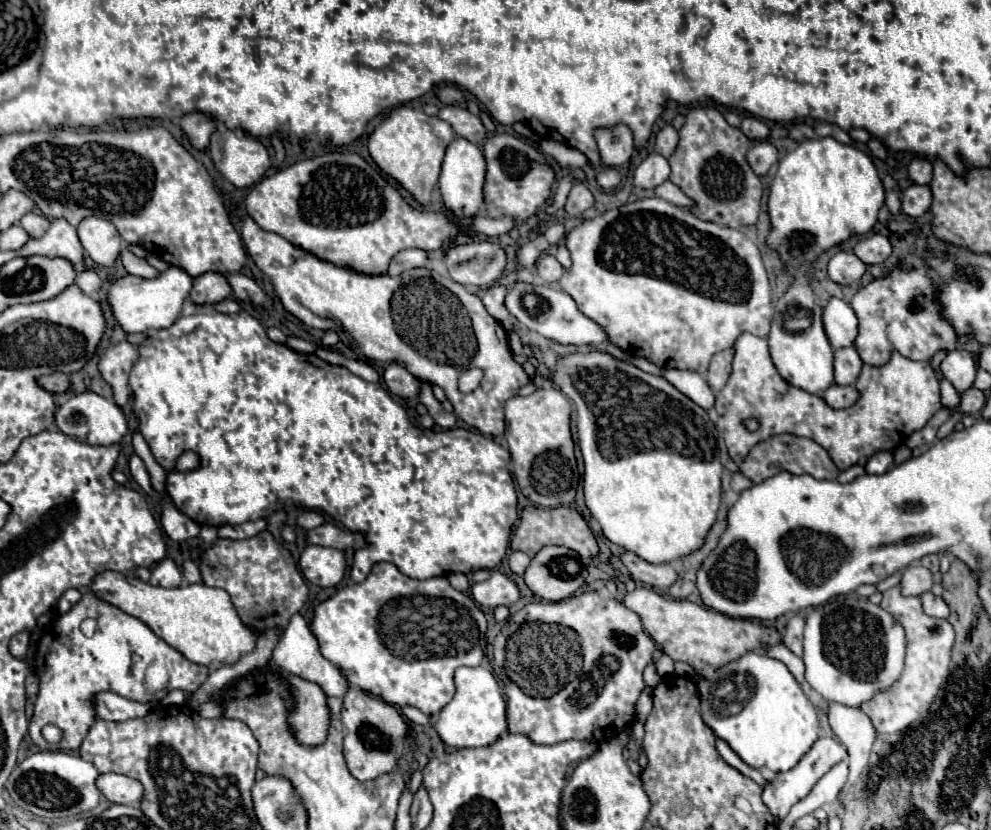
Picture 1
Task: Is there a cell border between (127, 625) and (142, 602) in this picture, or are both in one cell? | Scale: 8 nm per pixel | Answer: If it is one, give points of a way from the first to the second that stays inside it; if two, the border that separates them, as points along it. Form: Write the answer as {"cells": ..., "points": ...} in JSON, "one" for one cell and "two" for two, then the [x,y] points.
{"cells":"two","points":[[99,596],[106,600],[106,602],[118,606],[126,614],[135,616],[138,620],[144,622],[158,638],[162,638],[165,641]]}

